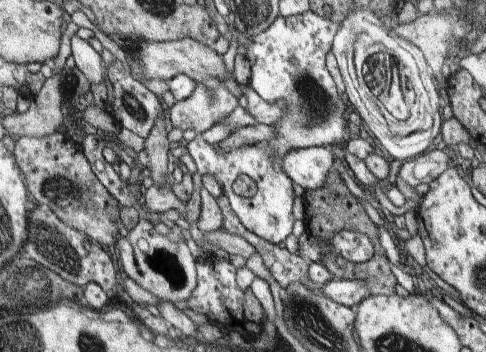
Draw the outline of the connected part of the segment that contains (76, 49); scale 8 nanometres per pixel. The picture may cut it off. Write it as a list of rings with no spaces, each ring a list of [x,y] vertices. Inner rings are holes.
[[[77,35],[72,36],[72,56],[76,67],[86,76],[89,84],[104,83],[105,73],[102,67],[101,55],[90,46],[87,40]]]

